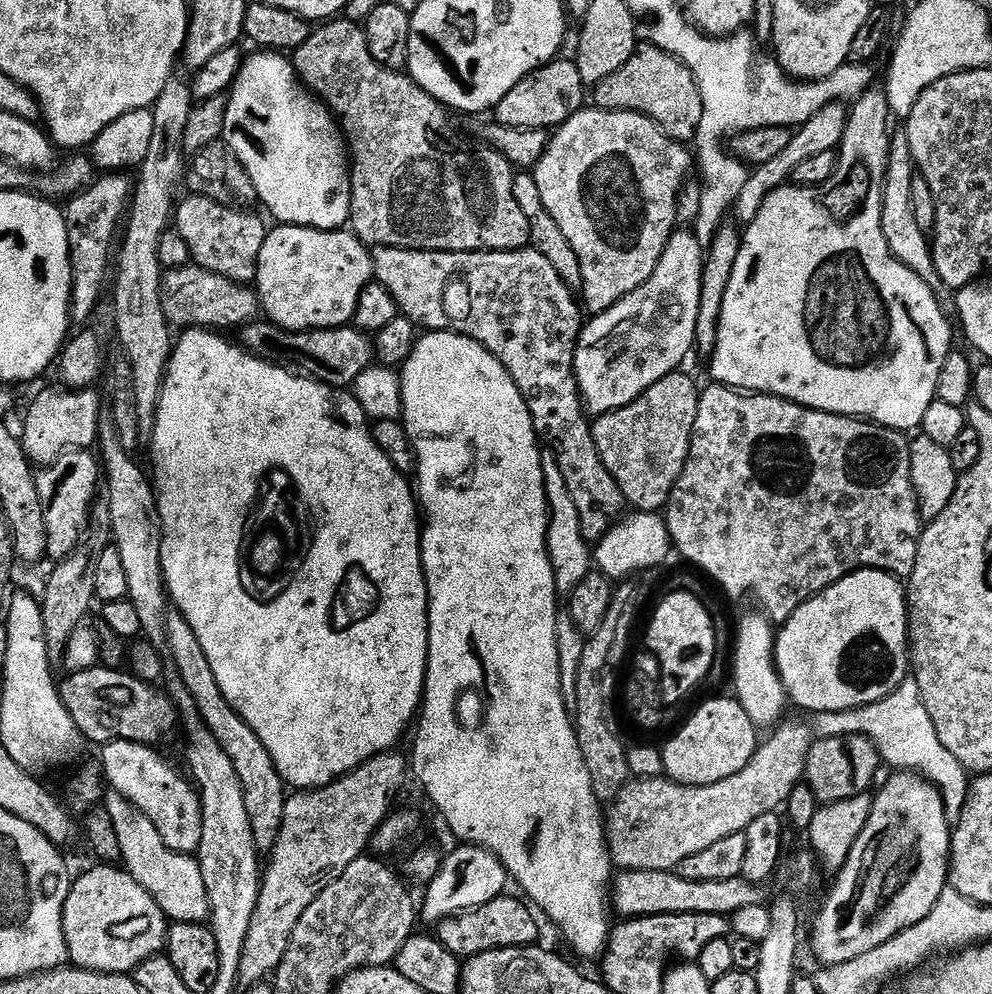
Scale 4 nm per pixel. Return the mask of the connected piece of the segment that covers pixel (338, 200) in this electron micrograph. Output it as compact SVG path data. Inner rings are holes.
M256 50L253 53L245 59L227 93L223 143L239 158L240 165L254 184L257 201L268 207L276 222L301 228L343 229L350 220L352 193L350 157L344 133L323 100L300 83L296 67L287 55L271 50Z

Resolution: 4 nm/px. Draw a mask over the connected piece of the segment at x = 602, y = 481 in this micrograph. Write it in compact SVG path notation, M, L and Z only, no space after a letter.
M531 246L519 248L513 252L423 252L409 248L372 248L371 254L372 275L375 283L386 286L386 290L390 292L390 298L394 298L396 307L402 315L410 318L413 324L424 330L457 332L463 336L469 336L474 342L478 342L486 350L490 350L494 354L494 358L498 358L498 362L502 362L502 366L506 366L510 378L514 378L514 386L518 386L518 390L530 410L530 418L534 422L537 441L556 455L558 468L566 480L567 489L570 490L571 501L574 502L575 509L578 510L578 519L581 522L581 533L584 539L588 542L595 542L603 538L625 511L626 501L618 482L614 482L610 470L606 470L606 466L594 446L590 416L584 407L584 401L580 399L580 391L576 385L574 354L576 353L576 343L580 341L582 327L580 312L582 313L582 308L577 297L576 300L572 297L575 296L573 289L568 288L566 282L562 282L562 278L558 278L558 270L554 270L554 266L550 266L550 261L547 258L542 258L542 254L538 254L538 250Z

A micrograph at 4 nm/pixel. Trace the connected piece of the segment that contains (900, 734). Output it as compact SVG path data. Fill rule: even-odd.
M914 678L903 680L886 698L873 704L844 706L839 710L820 710L811 717L810 727L817 737L838 738L859 734L872 740L878 750L881 761L889 764L892 770L907 770L925 777L933 784L943 797L944 811L949 817L956 818L968 797L970 774L942 746L938 738L938 730L934 730L934 722L926 711L926 702L922 702L922 694L918 690L918 682Z

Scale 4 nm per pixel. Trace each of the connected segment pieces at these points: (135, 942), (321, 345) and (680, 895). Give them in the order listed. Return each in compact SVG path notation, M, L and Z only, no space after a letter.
M96 866L100 868L92 868L89 872L84 872L80 877L71 881L68 897L64 902L64 913L62 914L62 930L64 937L68 943L68 960L77 968L87 968L89 972L115 972L117 974L128 974L138 967L142 962L146 962L151 956L161 955L166 948L167 932L170 927L170 921L165 916L164 911L158 906L158 902L154 902L147 890L131 874L120 866Z
M257 318L239 329L239 347L287 372L295 372L320 384L329 384L334 390L347 389L370 367L374 360L374 344L355 326L342 328L315 328L309 332L291 332L280 328L267 318Z
M675 870L621 871L610 888L610 904L624 918L637 916L661 916L662 914L718 914L731 917L745 906L765 903L765 889L759 884L746 882L743 876L725 878L722 882L690 882L678 878Z

